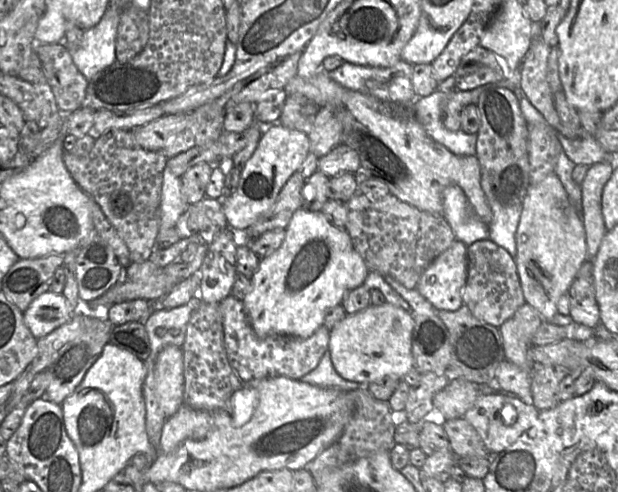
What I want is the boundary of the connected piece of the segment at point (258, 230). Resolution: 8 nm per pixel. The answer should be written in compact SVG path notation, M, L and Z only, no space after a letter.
M295 172L280 191L274 205L244 232L249 239L276 228L285 229L294 212L302 207L302 188L306 179Z

